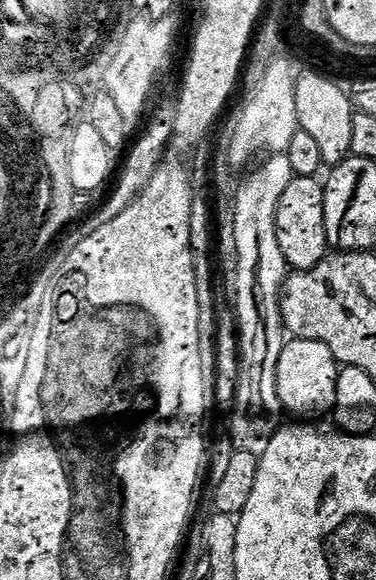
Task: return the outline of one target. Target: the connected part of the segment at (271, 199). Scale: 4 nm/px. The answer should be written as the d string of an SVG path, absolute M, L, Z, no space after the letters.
M273 154L268 158L262 159L257 169L246 178L245 181L238 183L235 188L234 202L234 218L235 218L235 239L236 249L239 250L239 266L238 266L238 278L237 287L235 289L235 296L237 296L237 304L235 303L235 315L237 318L237 334L241 342L241 369L239 370L239 382L237 383L237 399L233 401L233 407L231 409L231 415L233 415L233 421L229 424L229 436L233 439L233 448L239 452L246 452L247 454L255 454L261 457L267 450L267 446L271 442L271 438L277 432L278 428L282 427L283 409L280 402L279 394L276 390L276 368L279 366L279 358L284 350L284 346L287 341L287 333L285 331L285 323L281 321L281 289L285 282L287 275L287 265L283 258L283 250L279 250L279 238L277 237L277 211L279 210L279 198L283 198L284 192L287 190L287 186L291 186L294 175L291 170L291 162L288 155L285 154Z

